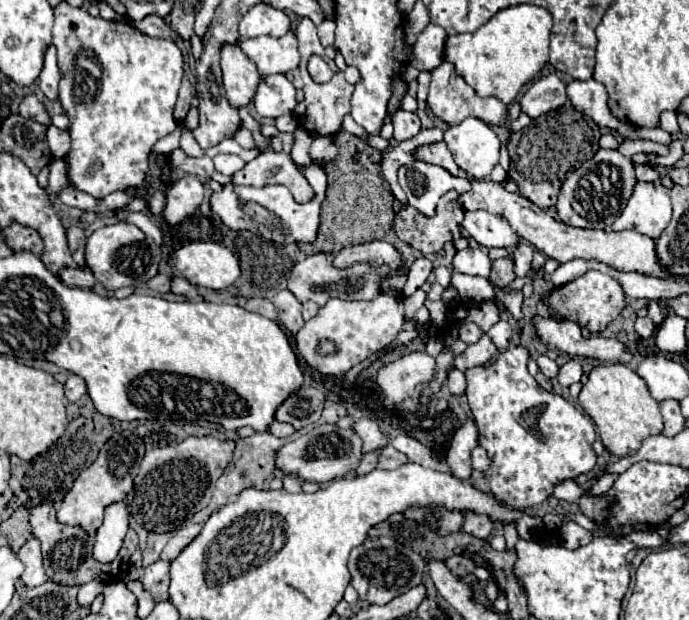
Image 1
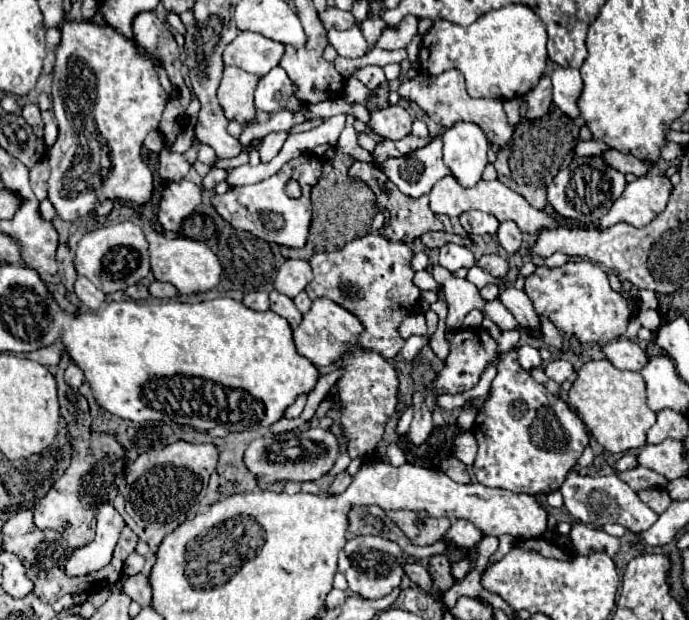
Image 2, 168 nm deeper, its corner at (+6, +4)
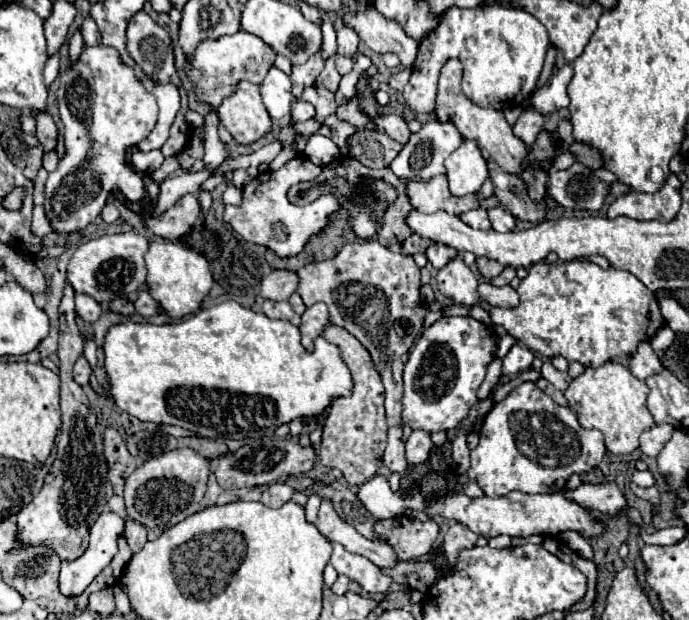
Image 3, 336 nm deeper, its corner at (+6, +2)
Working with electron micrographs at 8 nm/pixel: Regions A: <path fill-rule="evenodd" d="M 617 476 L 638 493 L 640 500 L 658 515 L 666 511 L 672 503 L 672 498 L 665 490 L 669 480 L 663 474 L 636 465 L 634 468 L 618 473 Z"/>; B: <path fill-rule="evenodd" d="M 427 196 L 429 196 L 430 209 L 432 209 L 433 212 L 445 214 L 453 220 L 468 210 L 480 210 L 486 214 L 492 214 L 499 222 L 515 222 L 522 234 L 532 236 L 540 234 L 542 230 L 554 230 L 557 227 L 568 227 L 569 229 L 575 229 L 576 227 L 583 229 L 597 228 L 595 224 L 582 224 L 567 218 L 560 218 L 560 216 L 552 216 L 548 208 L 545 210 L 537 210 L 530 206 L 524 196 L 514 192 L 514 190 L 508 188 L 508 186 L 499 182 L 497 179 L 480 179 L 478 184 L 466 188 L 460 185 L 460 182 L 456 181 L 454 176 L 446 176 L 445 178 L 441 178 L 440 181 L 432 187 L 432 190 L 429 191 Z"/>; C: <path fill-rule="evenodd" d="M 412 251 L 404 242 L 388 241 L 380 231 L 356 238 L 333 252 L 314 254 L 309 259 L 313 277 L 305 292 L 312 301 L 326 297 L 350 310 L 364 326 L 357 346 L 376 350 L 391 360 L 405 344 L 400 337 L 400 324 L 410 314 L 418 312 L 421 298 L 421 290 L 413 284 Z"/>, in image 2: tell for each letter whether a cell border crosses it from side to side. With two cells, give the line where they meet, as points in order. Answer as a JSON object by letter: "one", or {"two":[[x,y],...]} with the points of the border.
{"A":{"two":[[664,489],[643,489],[637,492]]},"B":"one","C":"one"}

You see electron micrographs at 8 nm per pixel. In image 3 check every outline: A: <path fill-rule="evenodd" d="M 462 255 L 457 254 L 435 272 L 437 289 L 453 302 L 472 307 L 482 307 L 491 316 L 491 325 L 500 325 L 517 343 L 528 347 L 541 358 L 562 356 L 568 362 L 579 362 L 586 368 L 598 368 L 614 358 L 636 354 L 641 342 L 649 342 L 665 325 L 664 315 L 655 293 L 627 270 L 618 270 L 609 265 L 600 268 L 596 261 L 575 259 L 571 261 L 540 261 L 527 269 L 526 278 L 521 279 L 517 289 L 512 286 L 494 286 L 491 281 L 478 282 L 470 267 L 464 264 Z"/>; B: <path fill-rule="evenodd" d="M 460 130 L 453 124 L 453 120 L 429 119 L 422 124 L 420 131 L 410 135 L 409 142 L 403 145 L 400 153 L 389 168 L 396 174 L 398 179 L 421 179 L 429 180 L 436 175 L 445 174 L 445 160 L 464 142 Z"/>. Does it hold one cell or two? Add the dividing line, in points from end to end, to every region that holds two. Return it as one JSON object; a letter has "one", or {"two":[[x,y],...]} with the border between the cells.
{"A":{"two":[[479,282],[477,295],[499,307],[515,306],[518,303],[517,289]]},"B":"one"}

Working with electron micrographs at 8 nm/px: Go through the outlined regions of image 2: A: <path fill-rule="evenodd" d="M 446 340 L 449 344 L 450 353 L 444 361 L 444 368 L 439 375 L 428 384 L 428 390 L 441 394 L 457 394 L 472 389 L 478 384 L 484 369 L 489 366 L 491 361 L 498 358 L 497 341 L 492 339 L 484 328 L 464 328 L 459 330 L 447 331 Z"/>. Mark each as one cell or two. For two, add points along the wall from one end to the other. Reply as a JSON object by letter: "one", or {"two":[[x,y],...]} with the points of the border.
{"A":"one"}

